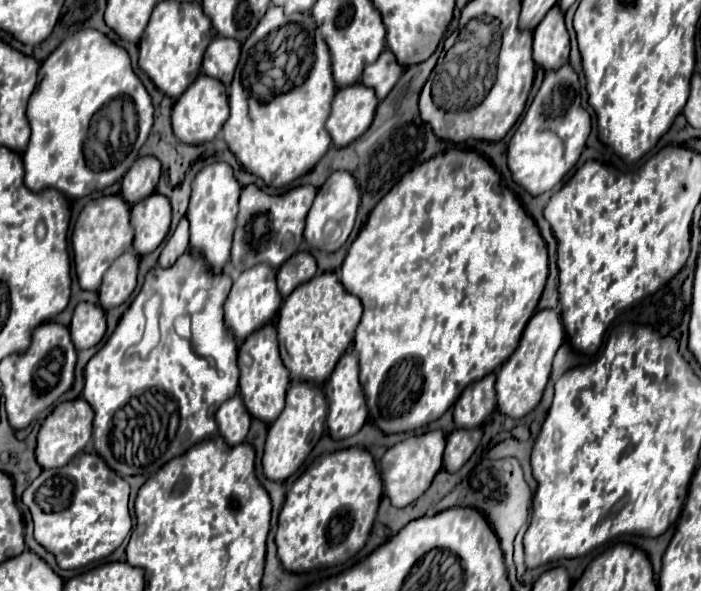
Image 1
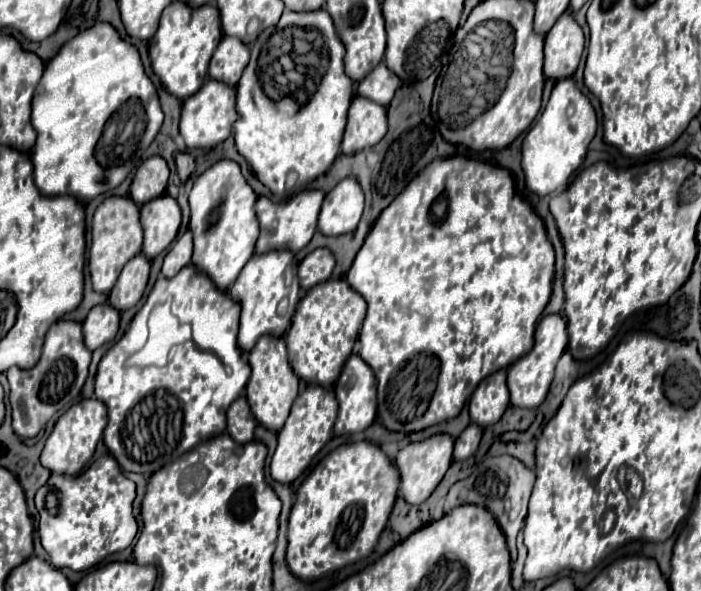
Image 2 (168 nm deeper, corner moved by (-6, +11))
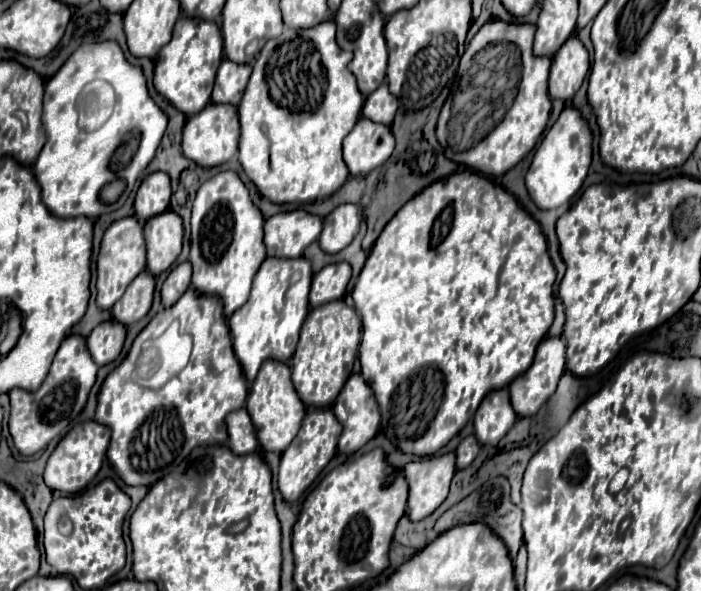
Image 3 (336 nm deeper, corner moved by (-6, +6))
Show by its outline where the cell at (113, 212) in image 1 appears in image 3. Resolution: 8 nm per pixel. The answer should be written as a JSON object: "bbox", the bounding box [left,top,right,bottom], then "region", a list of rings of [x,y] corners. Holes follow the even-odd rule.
{"bbox":[96,216,146,310],"region":[[[126,216],[120,220],[114,220],[100,242],[100,252],[98,252],[98,282],[96,282],[96,302],[100,310],[110,310],[118,298],[122,298],[126,286],[146,268],[146,246],[144,246],[144,236],[142,236],[142,224],[134,216]]]}

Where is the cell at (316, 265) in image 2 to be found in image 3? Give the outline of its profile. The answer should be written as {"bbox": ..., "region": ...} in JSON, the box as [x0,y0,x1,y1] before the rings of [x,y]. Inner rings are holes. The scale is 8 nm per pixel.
{"bbox":[310,262,352,308],"region":[[[346,262],[328,264],[320,272],[316,272],[312,278],[312,288],[310,288],[310,306],[314,308],[326,302],[344,298],[350,274],[352,270]]]}

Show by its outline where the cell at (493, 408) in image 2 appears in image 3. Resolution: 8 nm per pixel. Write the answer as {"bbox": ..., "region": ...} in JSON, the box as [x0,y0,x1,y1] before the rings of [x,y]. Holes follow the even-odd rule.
{"bbox":[474,388,516,444],"region":[[[508,388],[492,390],[480,402],[474,414],[474,434],[482,444],[498,444],[498,440],[512,428],[516,420],[510,404]]]}

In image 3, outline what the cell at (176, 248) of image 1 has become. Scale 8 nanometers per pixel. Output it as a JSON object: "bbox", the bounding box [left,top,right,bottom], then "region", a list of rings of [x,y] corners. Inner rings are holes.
{"bbox":[162,260,192,306],"region":[[[188,260],[170,270],[168,278],[162,284],[162,306],[172,306],[184,294],[184,290],[190,286],[190,276],[192,266]]]}

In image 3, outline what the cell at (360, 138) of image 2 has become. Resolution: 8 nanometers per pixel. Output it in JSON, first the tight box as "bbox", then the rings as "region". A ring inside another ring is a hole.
{"bbox":[344,118,394,176],"region":[[[360,118],[344,138],[344,160],[352,176],[364,176],[388,160],[394,150],[394,136],[388,126]]]}

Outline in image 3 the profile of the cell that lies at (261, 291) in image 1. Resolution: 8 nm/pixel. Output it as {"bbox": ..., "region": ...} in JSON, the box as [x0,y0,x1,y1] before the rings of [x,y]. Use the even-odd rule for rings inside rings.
{"bbox":[228,258,312,382],"region":[[[266,258],[254,276],[248,302],[228,318],[236,358],[250,382],[256,378],[256,372],[266,358],[286,362],[294,354],[300,326],[310,310],[310,280],[312,268],[306,258]],[[296,274],[300,274],[298,280],[294,280]]]}

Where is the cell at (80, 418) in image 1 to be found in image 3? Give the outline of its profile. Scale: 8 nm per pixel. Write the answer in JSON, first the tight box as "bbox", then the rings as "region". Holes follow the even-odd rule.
{"bbox":[44,420,110,494],"region":[[[88,420],[88,422],[72,426],[68,434],[58,442],[54,452],[50,454],[46,462],[46,470],[44,470],[44,482],[52,490],[62,490],[66,494],[76,494],[84,490],[102,466],[108,442],[110,442],[110,428],[104,424]]]}

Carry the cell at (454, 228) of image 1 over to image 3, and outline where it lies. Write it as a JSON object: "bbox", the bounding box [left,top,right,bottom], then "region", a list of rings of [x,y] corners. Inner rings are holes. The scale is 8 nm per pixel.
{"bbox":[352,170,556,456],"region":[[[472,170],[454,172],[426,186],[420,194],[408,200],[380,232],[352,290],[354,306],[362,316],[362,342],[360,342],[362,376],[374,390],[376,400],[380,404],[382,434],[402,452],[416,456],[434,454],[444,444],[448,444],[448,440],[456,436],[464,428],[464,424],[474,416],[474,410],[478,408],[486,392],[508,386],[534,360],[536,346],[546,336],[554,320],[554,282],[556,282],[556,270],[548,256],[546,238],[542,234],[540,224],[518,206],[516,198],[510,192],[506,192],[502,186],[494,184],[486,176]]]}

